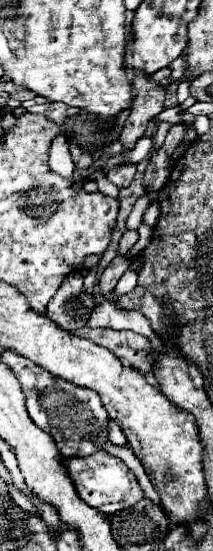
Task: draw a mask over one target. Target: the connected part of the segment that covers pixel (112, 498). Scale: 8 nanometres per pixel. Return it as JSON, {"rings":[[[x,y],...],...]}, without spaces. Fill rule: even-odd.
{"rings":[[[98,451],[94,455],[88,457],[72,457],[72,459],[64,459],[64,467],[68,471],[68,477],[72,479],[78,495],[92,505],[94,509],[98,509],[100,513],[112,515],[120,509],[132,507],[136,505],[136,501],[140,501],[144,497],[136,475],[126,467],[126,463],[118,457],[112,457],[104,451]]]}

